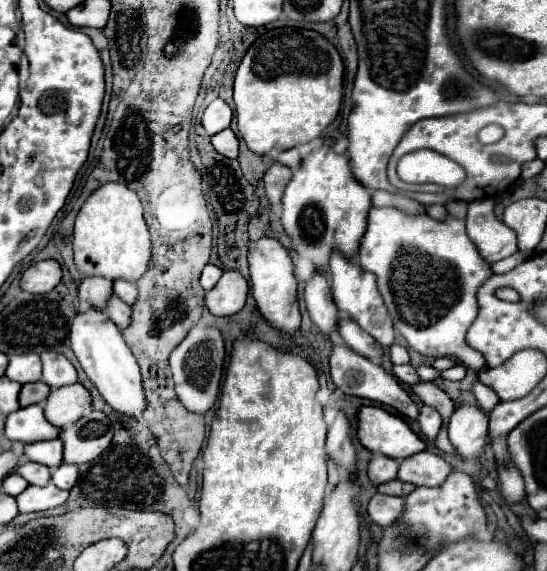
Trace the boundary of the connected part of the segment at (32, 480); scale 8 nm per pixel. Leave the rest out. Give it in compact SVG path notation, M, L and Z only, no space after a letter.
M25 461L19 465L17 473L29 483L29 485L47 485L51 481L51 469L41 465L41 463L33 463L33 461Z

